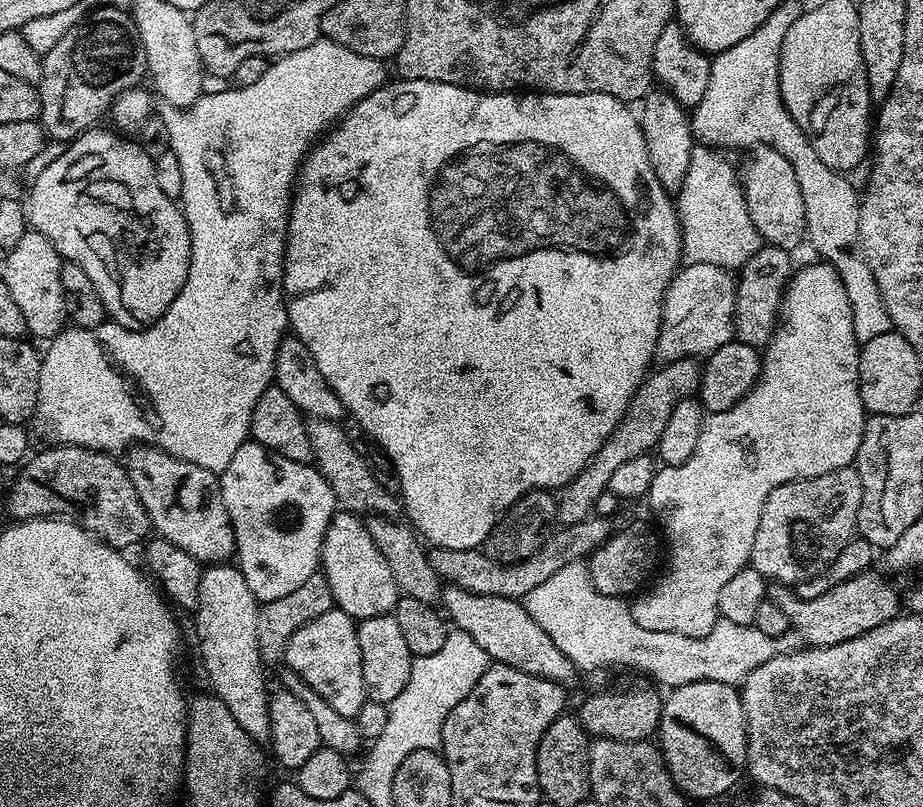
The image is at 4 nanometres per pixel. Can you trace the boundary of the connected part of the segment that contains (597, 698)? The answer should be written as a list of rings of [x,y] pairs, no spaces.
[[[636,680],[633,684],[618,689],[617,692],[596,692],[581,702],[578,719],[589,737],[638,742],[647,741],[657,735],[664,705],[662,692],[655,683],[644,680]]]

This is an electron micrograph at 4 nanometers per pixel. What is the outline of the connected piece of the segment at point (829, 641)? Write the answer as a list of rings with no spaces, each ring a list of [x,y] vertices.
[[[877,570],[859,572],[837,584],[818,598],[802,599],[787,584],[775,582],[767,585],[767,599],[776,603],[789,619],[791,631],[797,632],[805,645],[824,647],[848,641],[862,633],[876,629],[900,614],[900,598],[894,588],[884,582]]]

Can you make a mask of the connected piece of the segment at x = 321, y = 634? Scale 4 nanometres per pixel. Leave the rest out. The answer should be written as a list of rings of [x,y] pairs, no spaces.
[[[333,606],[326,614],[318,614],[306,626],[302,626],[292,635],[284,647],[283,663],[296,672],[305,682],[338,714],[355,718],[365,701],[368,700],[368,688],[364,685],[362,674],[362,650],[358,650],[358,624],[350,614]]]

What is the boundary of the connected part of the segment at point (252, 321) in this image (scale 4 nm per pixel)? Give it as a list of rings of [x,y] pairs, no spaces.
[[[321,38],[302,50],[294,50],[290,54],[273,59],[266,74],[262,74],[262,78],[258,78],[258,82],[253,82],[251,86],[241,88],[229,86],[225,92],[205,91],[204,95],[199,96],[188,108],[175,108],[165,103],[159,105],[158,119],[166,126],[166,134],[170,134],[168,147],[182,165],[182,194],[178,203],[188,224],[192,243],[186,282],[178,298],[170,302],[166,314],[162,314],[162,318],[158,318],[158,322],[154,322],[149,328],[137,330],[124,328],[115,322],[105,322],[93,328],[68,326],[51,337],[49,344],[52,345],[42,352],[40,389],[35,414],[35,419],[40,420],[41,430],[52,439],[49,441],[56,444],[73,444],[109,454],[123,453],[132,445],[143,442],[155,444],[174,458],[194,462],[194,466],[202,466],[217,474],[224,472],[226,466],[230,466],[230,458],[234,458],[238,446],[242,446],[249,439],[254,406],[258,398],[262,398],[264,391],[273,383],[276,351],[290,328],[288,305],[284,299],[284,246],[288,242],[288,215],[292,209],[292,193],[300,165],[303,164],[305,156],[311,152],[312,145],[317,143],[347,112],[351,112],[358,101],[384,85],[386,82],[384,67],[386,67],[385,61],[363,56],[338,42]]]

